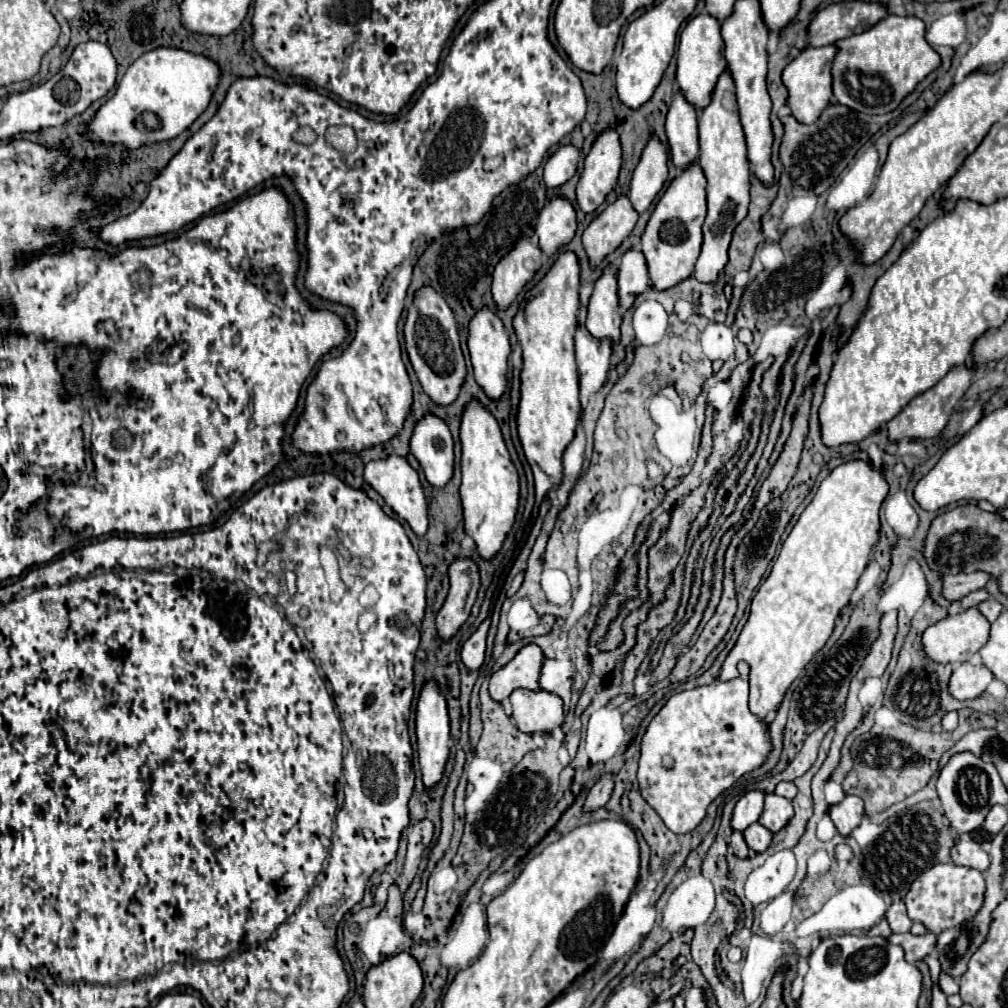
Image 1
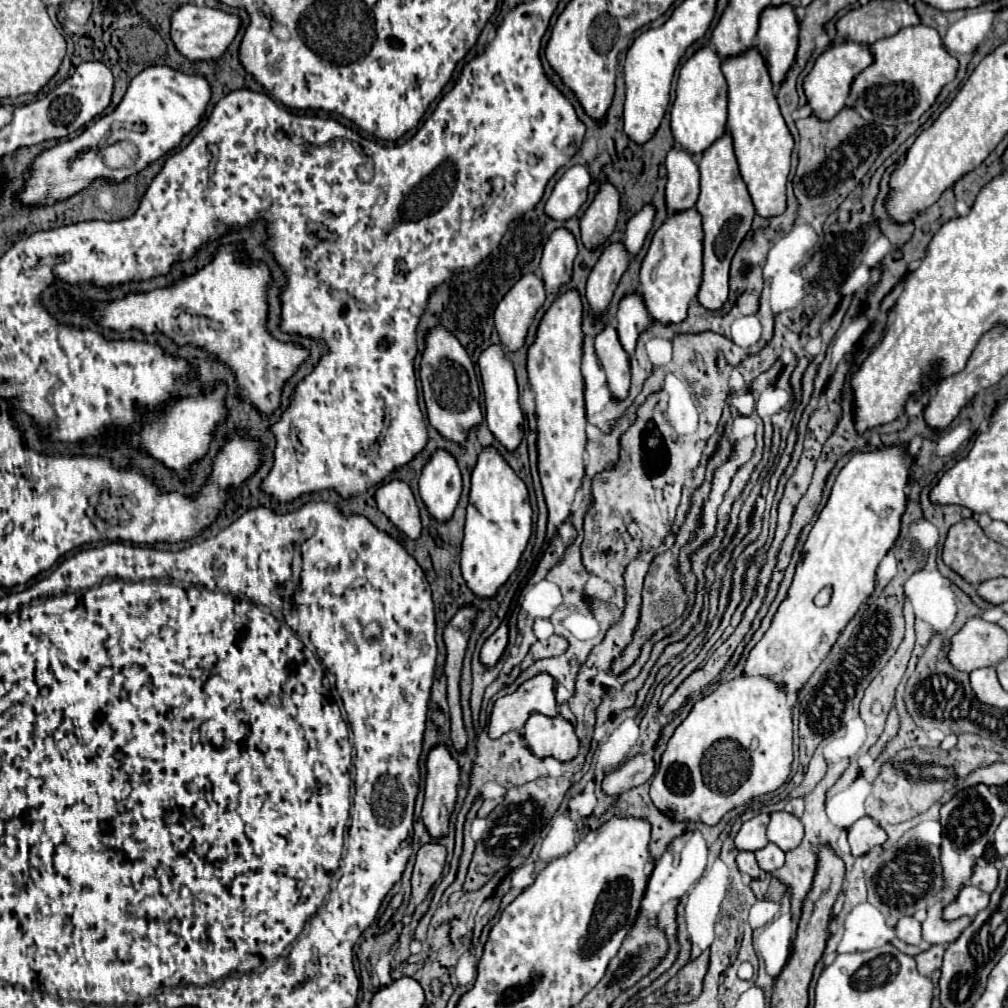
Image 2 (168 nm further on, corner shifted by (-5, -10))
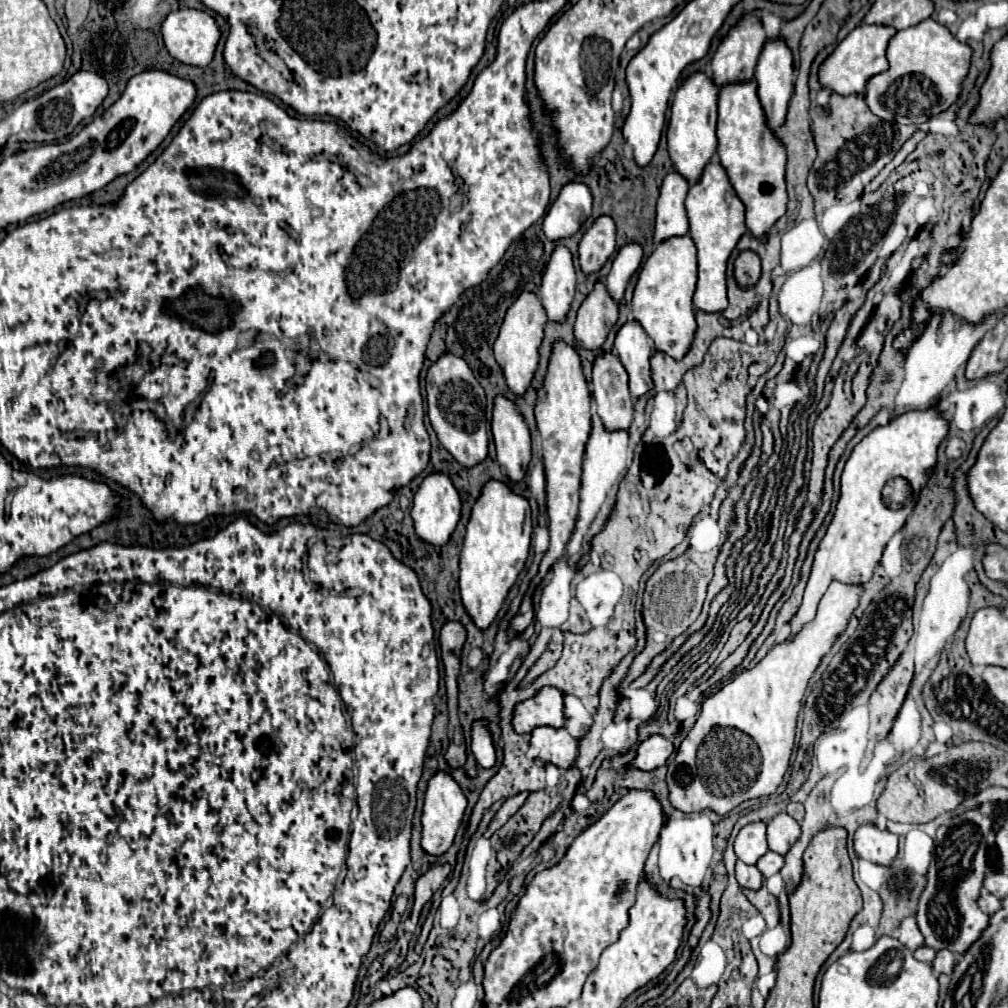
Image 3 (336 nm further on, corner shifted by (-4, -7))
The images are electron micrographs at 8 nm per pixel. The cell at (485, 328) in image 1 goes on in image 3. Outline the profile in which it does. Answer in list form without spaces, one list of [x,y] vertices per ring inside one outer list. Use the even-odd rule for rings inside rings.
[[[500,396],[494,402],[492,416],[492,434],[498,454],[500,468],[506,470],[512,482],[520,482],[528,470],[532,458],[530,430],[524,424],[522,416],[514,408],[514,402]]]

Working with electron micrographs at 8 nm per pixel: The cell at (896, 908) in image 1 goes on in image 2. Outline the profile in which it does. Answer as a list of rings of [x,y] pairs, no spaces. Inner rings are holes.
[[[901,917],[895,925],[895,933],[901,941],[911,945],[921,945],[921,923],[913,917]]]

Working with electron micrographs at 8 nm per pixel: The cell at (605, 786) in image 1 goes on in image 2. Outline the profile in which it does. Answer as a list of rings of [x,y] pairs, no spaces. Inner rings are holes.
[[[637,755],[631,761],[623,763],[619,769],[615,769],[613,773],[605,775],[601,789],[605,795],[619,797],[623,791],[643,785],[647,779],[651,779],[653,771],[655,771],[655,763],[651,759],[645,759],[643,755]]]

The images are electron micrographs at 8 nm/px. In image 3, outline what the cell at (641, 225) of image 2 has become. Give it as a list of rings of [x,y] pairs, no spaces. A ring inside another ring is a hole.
[[[626,244],[624,248],[620,248],[620,252],[614,258],[612,270],[606,278],[606,290],[610,294],[610,298],[618,304],[626,292],[626,286],[632,278],[632,274],[638,270],[642,262],[642,248],[632,244]]]

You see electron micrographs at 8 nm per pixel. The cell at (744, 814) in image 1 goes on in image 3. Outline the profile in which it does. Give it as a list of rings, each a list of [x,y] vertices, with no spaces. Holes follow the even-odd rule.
[[[754,822],[754,824],[744,826],[740,830],[740,834],[736,836],[734,850],[736,850],[736,856],[744,864],[756,864],[768,852],[766,824],[764,822]]]

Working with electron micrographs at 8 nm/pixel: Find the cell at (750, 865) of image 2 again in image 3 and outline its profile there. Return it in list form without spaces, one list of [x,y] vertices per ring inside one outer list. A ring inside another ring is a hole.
[[[740,860],[736,862],[736,878],[742,888],[750,888],[750,890],[760,890],[762,882],[764,882],[764,876],[760,874],[760,870],[756,866],[748,866]]]

